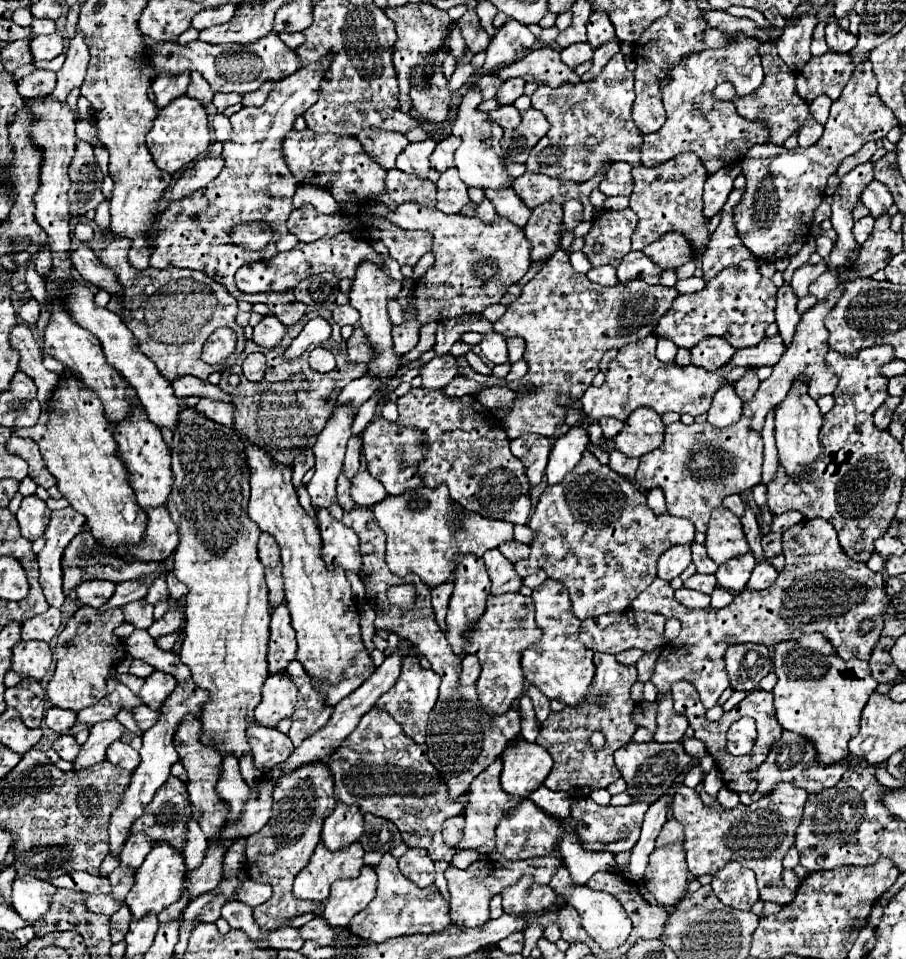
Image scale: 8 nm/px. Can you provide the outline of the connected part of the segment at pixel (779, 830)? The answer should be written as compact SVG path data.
M780 784L772 794L752 802L750 806L738 804L734 810L722 810L718 802L704 806L692 788L680 786L672 798L672 812L686 832L684 850L688 858L688 870L694 876L706 872L714 874L728 860L736 860L738 864L754 870L760 898L764 902L792 902L794 892L782 884L782 858L786 856L788 848L794 846L794 834L802 818L806 796L808 794L796 786Z

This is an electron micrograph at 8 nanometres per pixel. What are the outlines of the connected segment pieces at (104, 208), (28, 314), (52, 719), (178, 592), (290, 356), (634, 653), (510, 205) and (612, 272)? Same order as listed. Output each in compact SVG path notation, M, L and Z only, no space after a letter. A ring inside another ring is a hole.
M104 198L104 202L96 208L96 218L94 218L94 222L98 224L98 228L100 228L102 234L112 236L112 234L110 234L110 200L108 200L108 198Z
M34 299L29 300L28 304L22 304L22 308L20 308L20 316L22 316L24 322L33 325L36 324L35 307L39 308L39 305Z
M48 708L48 712L46 712L46 726L50 728L50 730L54 730L54 732L66 732L68 728L72 728L74 726L74 722L76 722L76 714L72 712L72 710L60 710L60 708Z
M170 570L168 572L168 576L166 576L166 582L168 582L168 592L170 592L170 598L174 598L174 600L184 600L184 596L186 596L186 586L174 576L174 572Z
M312 318L310 322L306 322L304 330L298 334L298 338L288 346L288 350L284 352L284 360L294 360L298 356L302 356L302 352L306 352L310 346L318 346L326 340L330 340L330 324L324 318Z
M632 648L632 650L624 650L624 652L616 654L616 660L618 660L620 664L636 664L636 662L638 662L638 658L640 658L642 654L644 654L642 650Z
M506 188L502 192L488 190L486 198L494 204L498 216L504 216L512 224L516 224L518 228L524 228L524 224L528 222L528 216L530 216L532 210L528 206L524 206L524 202L516 196L516 192L512 188Z
M612 266L592 268L586 276L588 276L592 282L598 282L598 284L602 284L602 286L616 286L616 284L618 284L616 268L612 268Z

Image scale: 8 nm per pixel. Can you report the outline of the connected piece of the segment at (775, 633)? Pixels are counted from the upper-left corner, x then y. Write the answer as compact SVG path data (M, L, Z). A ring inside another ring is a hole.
M804 518L800 524L788 528L782 534L782 550L786 566L776 582L766 590L742 590L726 608L688 610L676 602L672 586L660 578L632 600L632 610L660 612L666 618L678 618L682 622L678 638L668 642L656 660L658 664L650 682L656 686L658 694L666 694L674 682L686 680L698 690L704 708L712 708L728 688L728 672L722 666L722 658L732 644L758 642L776 646L784 640L796 640L806 632L820 632L836 648L842 660L870 658L870 652L880 638L882 612L888 604L884 574L872 572L864 562L848 558L844 550L840 550L836 530L822 518ZM864 620L874 624L868 634L858 630Z

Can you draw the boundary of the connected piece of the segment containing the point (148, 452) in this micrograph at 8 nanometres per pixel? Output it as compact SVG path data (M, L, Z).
M134 406L130 418L122 420L120 426L116 426L114 440L118 444L120 458L124 460L126 468L130 472L130 482L136 492L136 500L138 500L140 508L148 510L154 506L164 506L168 500L168 494L170 494L174 474L170 468L170 450L168 450L166 442L162 440L158 426L152 426L152 422L148 422L148 416L144 414L144 410Z

